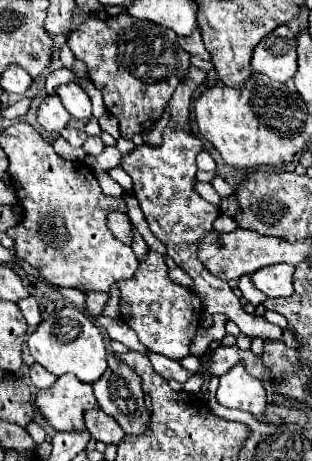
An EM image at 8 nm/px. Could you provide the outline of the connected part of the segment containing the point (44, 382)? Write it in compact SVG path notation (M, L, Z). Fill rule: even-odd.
M37 363L31 367L29 377L31 377L31 381L33 381L33 385L35 385L37 389L49 389L49 387L57 381L55 375L51 375L45 367L41 367L41 365L37 365Z

